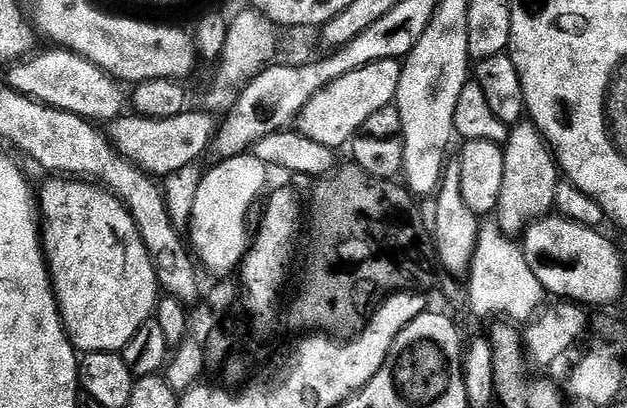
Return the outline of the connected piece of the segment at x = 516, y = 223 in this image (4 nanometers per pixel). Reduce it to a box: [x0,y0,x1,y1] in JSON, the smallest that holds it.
[495,119,559,239]

